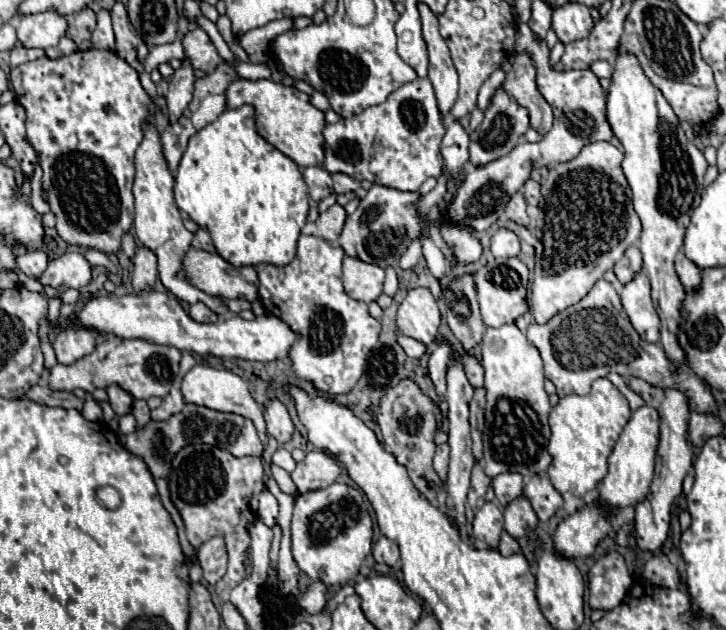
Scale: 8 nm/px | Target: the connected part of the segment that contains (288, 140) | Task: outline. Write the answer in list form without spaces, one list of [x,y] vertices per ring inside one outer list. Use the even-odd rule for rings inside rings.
[[[236,79],[228,85],[226,89],[226,105],[230,109],[242,107],[244,103],[252,105],[256,111],[256,129],[258,133],[274,145],[278,151],[294,159],[302,167],[310,165],[322,165],[324,161],[324,113],[318,111],[314,105],[310,105],[310,97],[296,87],[286,87],[282,83],[274,81],[246,81],[246,79]]]

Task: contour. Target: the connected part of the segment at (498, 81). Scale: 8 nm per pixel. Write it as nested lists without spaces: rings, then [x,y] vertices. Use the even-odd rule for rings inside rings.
[[[496,69],[494,73],[485,81],[485,83],[480,88],[477,98],[477,106],[479,109],[485,110],[488,106],[490,97],[492,97],[494,91],[502,85],[506,77],[504,71]]]

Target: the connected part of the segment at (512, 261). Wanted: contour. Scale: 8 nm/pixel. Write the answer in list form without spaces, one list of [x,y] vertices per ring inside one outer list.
[[[518,257],[488,261],[482,269],[476,271],[476,287],[478,287],[478,303],[482,311],[482,321],[488,327],[514,323],[516,317],[528,311],[528,303],[526,303],[528,267]]]

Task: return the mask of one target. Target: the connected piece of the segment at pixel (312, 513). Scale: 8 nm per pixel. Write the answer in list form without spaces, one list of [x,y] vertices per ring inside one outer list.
[[[346,483],[300,493],[292,517],[292,555],[304,575],[328,587],[342,587],[358,575],[372,547],[372,505],[364,493]]]

